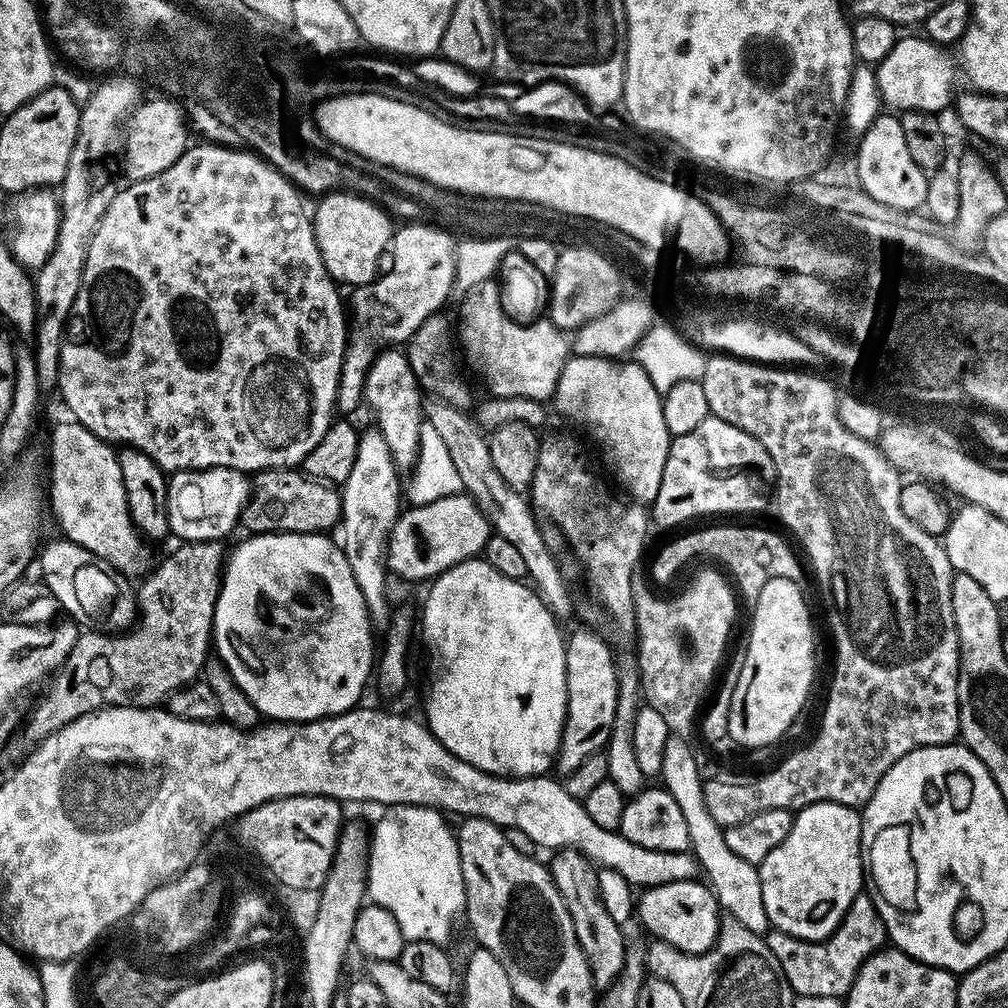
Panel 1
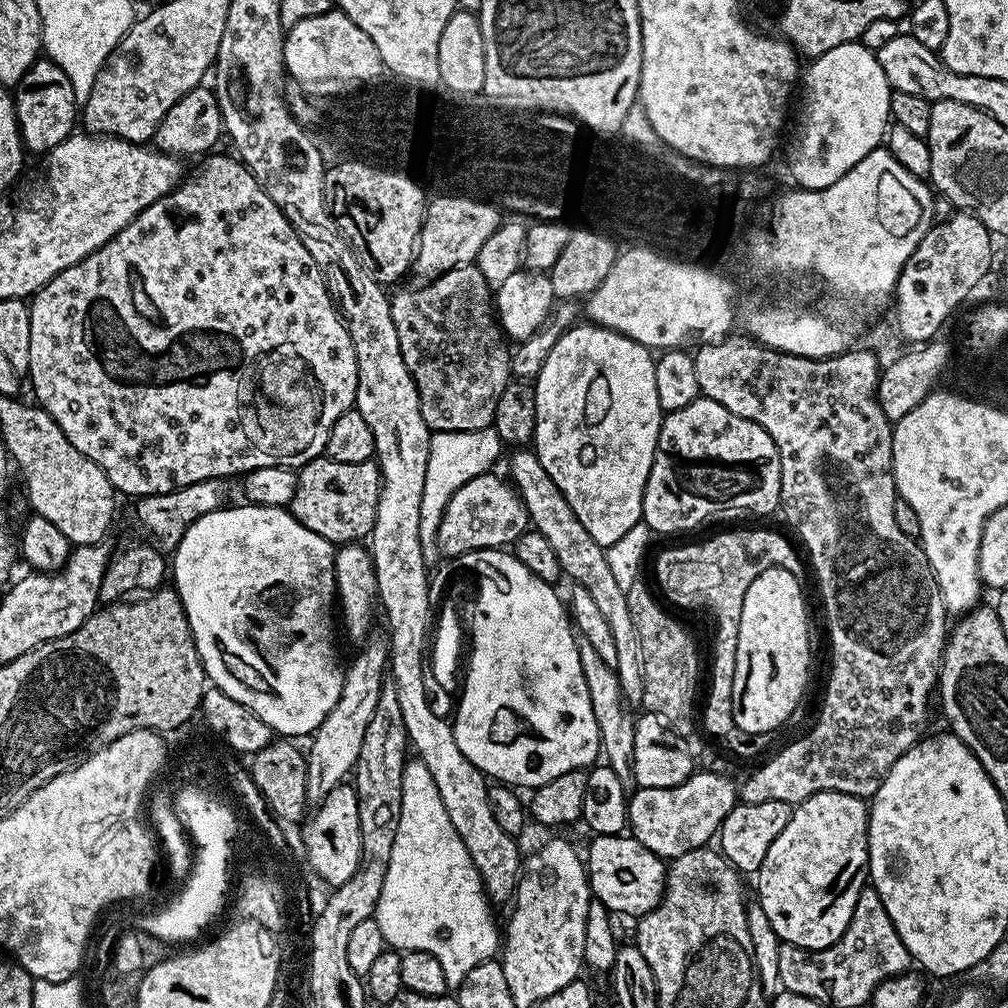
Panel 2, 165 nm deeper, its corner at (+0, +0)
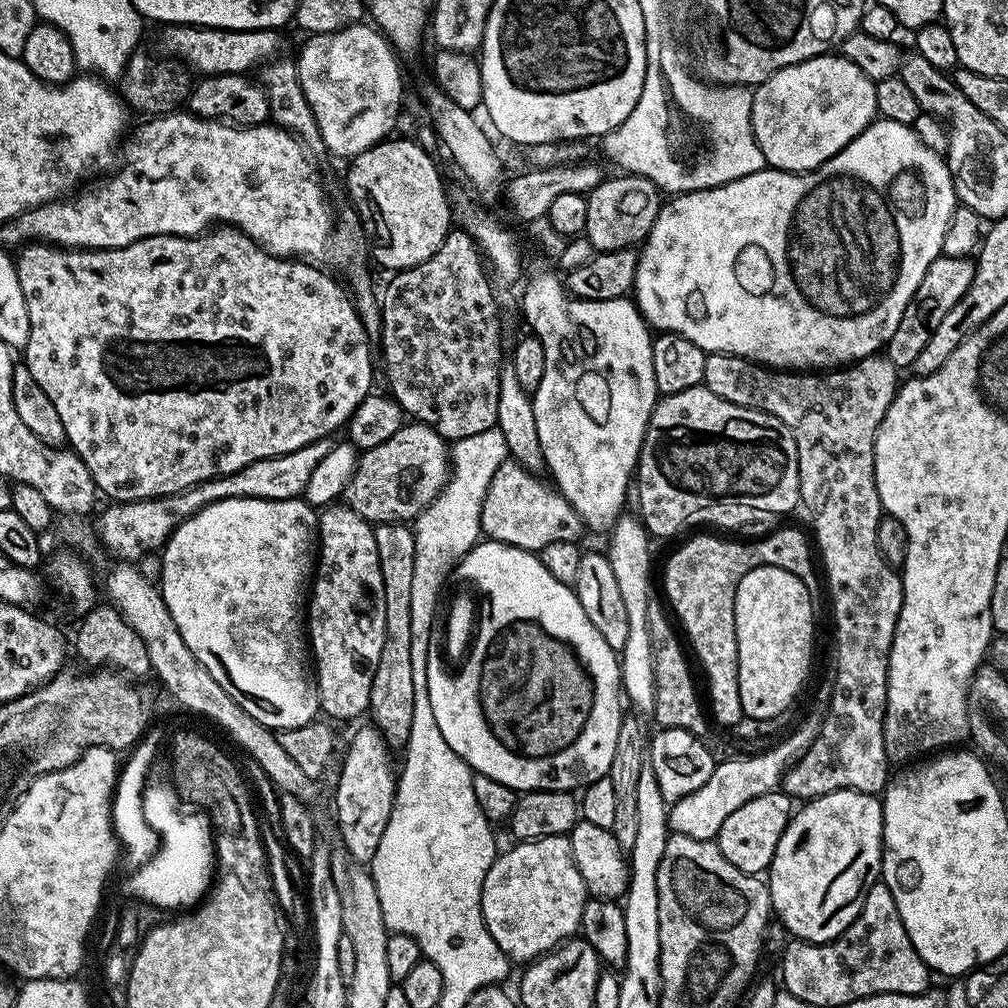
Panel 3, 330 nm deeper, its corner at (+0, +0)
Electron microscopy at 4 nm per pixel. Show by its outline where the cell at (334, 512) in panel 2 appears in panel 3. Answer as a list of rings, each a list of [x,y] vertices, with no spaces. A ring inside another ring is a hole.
[[[405,422],[398,434],[386,438],[382,446],[361,451],[356,469],[344,490],[343,503],[354,514],[375,526],[393,522],[412,522],[421,516],[444,489],[450,475],[450,444],[428,422]]]

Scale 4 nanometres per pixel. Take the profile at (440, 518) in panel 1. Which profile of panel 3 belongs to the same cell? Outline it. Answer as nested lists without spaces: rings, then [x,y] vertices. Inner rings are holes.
[[[511,458],[498,466],[498,474],[494,474],[490,490],[486,490],[486,498],[482,502],[480,531],[487,539],[536,554],[542,546],[550,546],[550,542],[579,541],[580,535],[585,535],[584,523],[570,502],[566,502],[564,495],[551,483],[543,484],[540,479],[537,473],[527,472]]]

